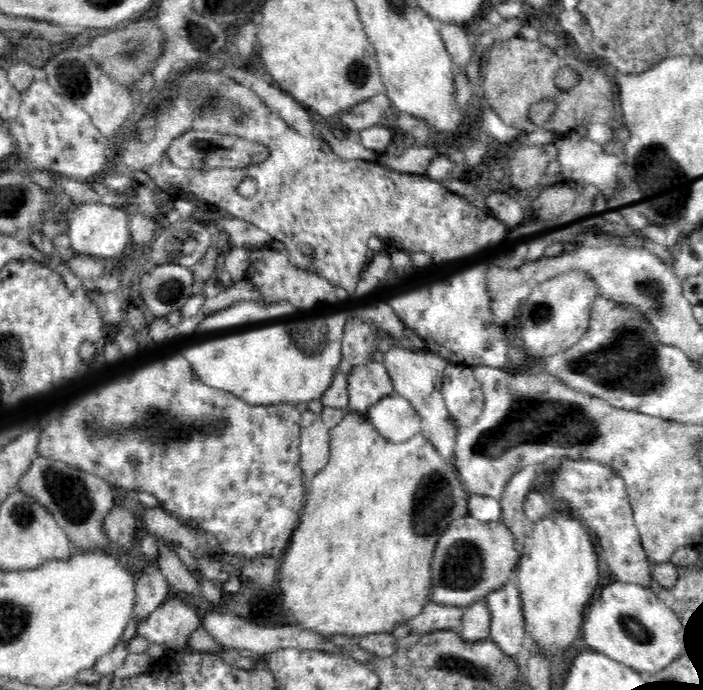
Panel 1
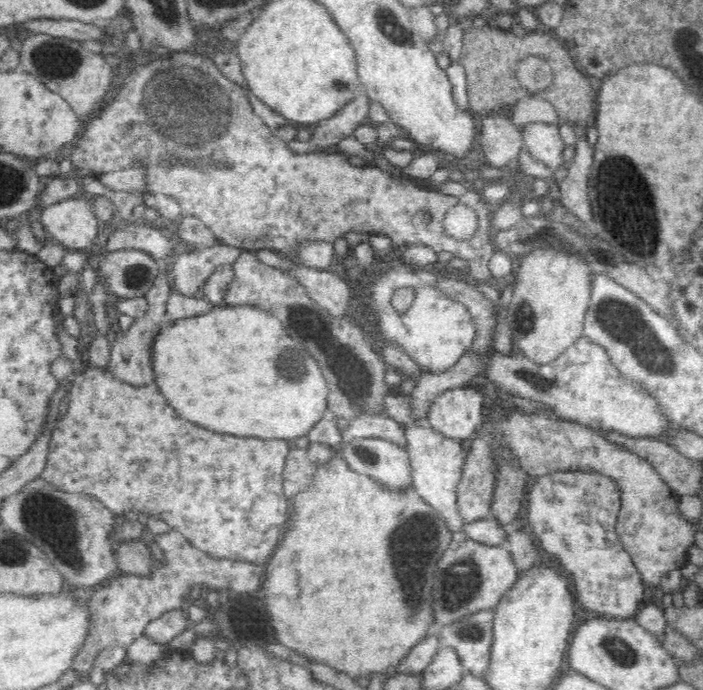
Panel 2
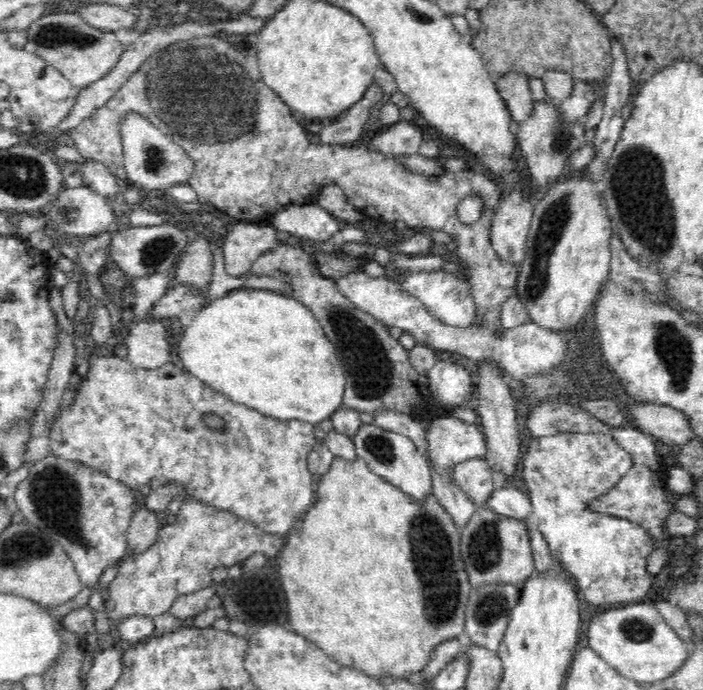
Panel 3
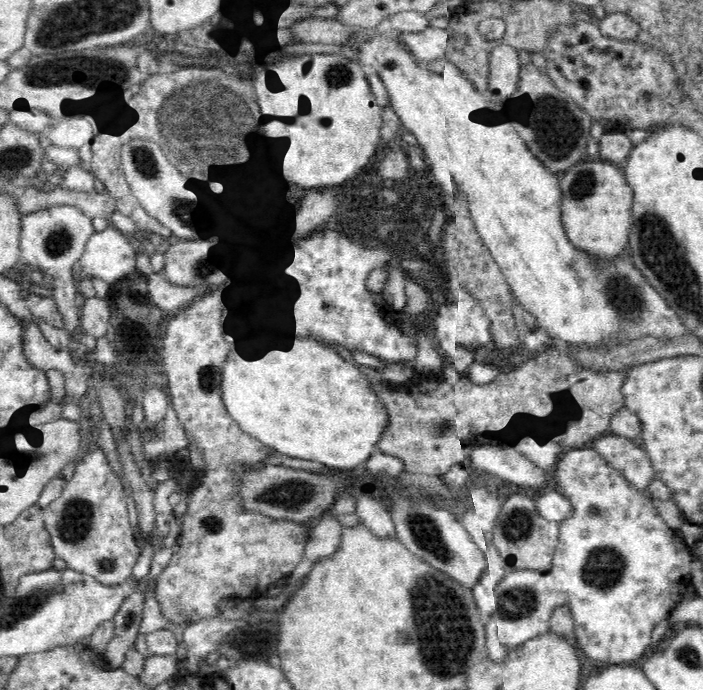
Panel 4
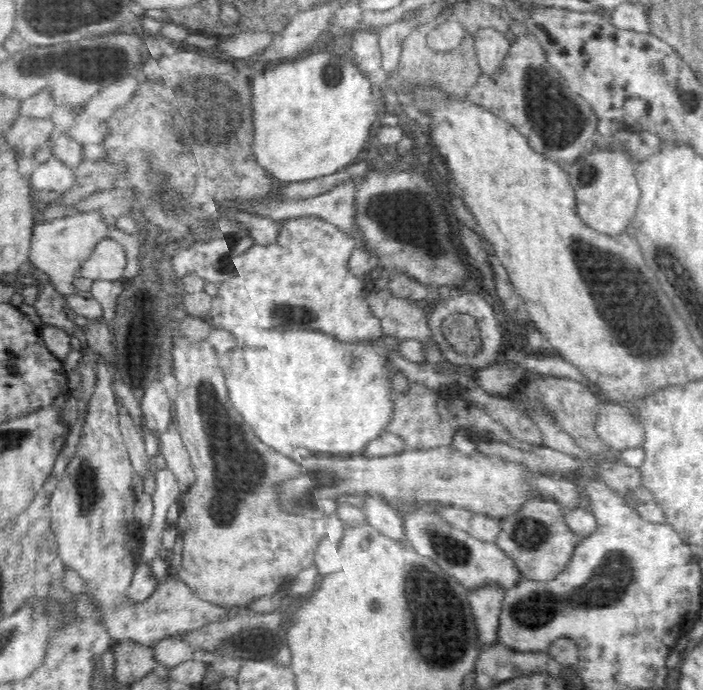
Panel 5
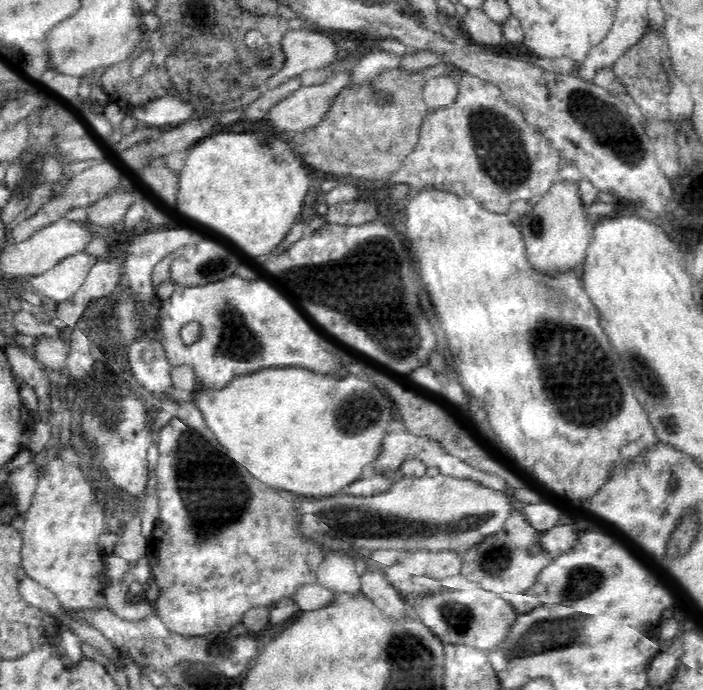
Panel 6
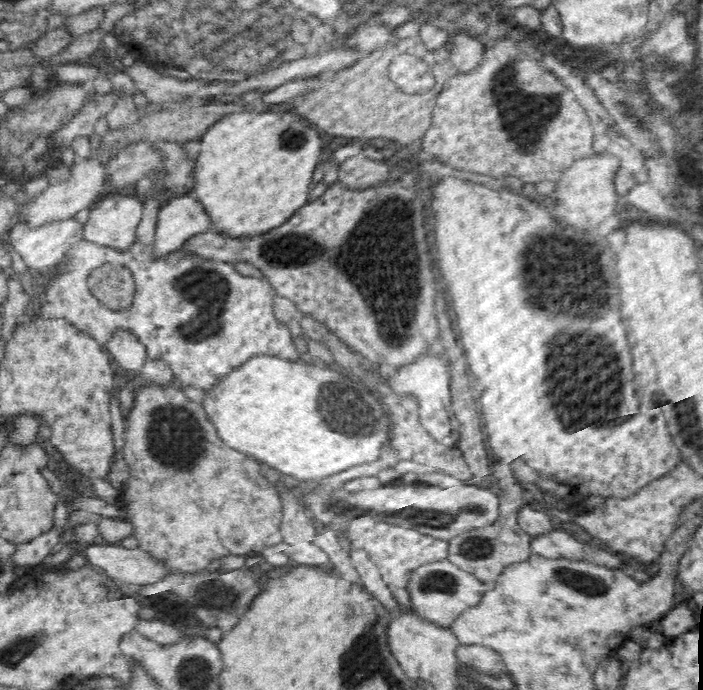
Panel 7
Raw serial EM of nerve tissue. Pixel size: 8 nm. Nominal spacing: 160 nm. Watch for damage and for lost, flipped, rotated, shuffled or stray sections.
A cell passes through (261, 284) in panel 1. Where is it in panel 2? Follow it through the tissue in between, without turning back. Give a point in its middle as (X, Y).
(355, 376)

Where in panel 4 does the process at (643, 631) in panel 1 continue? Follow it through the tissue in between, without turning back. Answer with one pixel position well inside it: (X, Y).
(697, 672)

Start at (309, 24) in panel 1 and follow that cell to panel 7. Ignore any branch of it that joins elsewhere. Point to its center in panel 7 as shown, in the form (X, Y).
(255, 173)

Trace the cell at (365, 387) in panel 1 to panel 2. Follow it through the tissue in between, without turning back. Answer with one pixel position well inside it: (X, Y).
(380, 426)

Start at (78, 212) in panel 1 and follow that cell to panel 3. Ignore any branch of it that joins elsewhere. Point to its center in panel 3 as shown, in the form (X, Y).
(80, 211)

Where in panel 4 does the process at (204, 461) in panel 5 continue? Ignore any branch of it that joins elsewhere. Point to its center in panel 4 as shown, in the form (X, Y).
(225, 552)

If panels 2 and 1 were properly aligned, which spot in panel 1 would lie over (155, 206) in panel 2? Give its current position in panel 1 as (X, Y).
(188, 208)

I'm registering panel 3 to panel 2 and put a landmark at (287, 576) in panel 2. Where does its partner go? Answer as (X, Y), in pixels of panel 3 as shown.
(309, 553)

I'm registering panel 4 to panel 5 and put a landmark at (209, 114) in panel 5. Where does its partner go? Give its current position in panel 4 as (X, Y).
(210, 134)

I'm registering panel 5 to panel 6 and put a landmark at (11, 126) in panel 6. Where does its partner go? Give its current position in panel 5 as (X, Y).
(51, 102)

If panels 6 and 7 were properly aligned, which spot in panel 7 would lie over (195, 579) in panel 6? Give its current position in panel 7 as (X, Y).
(155, 529)

